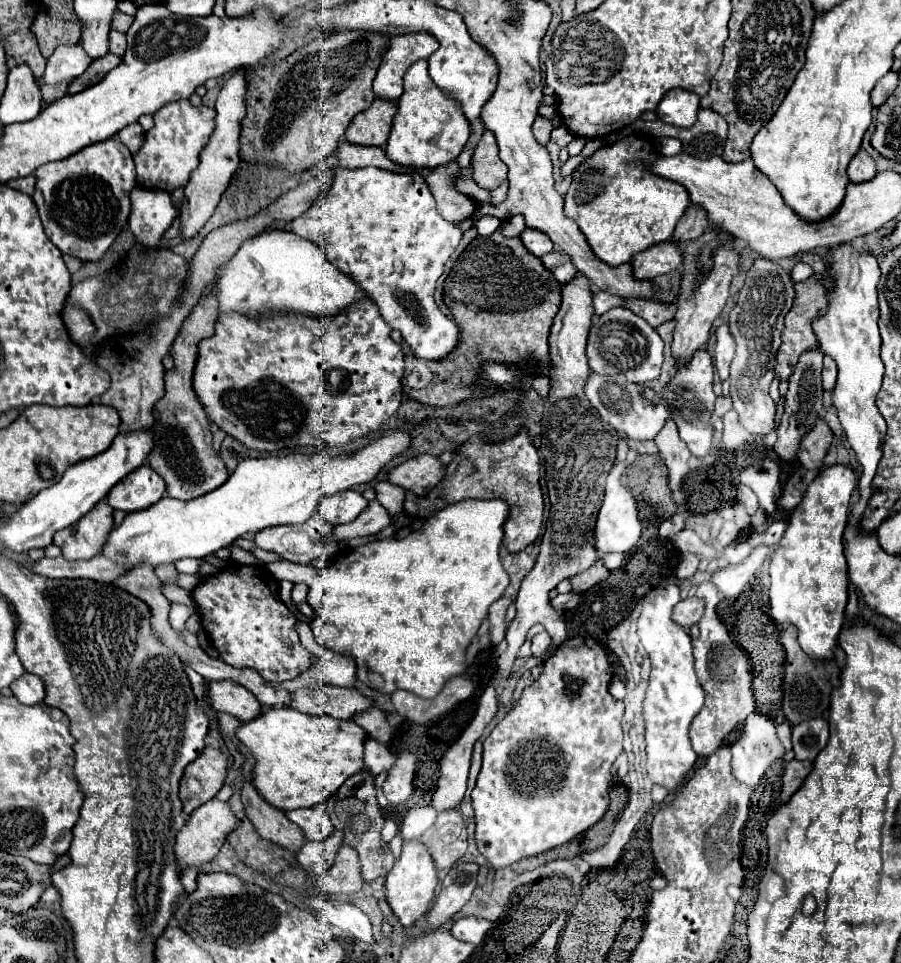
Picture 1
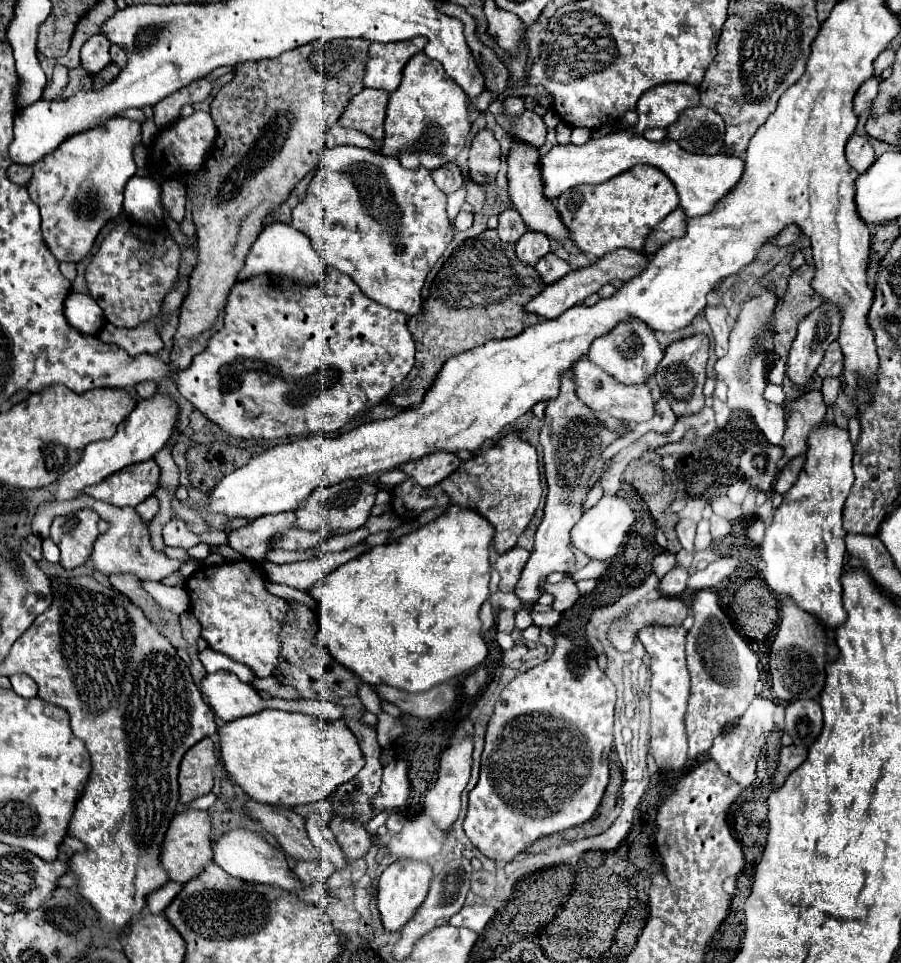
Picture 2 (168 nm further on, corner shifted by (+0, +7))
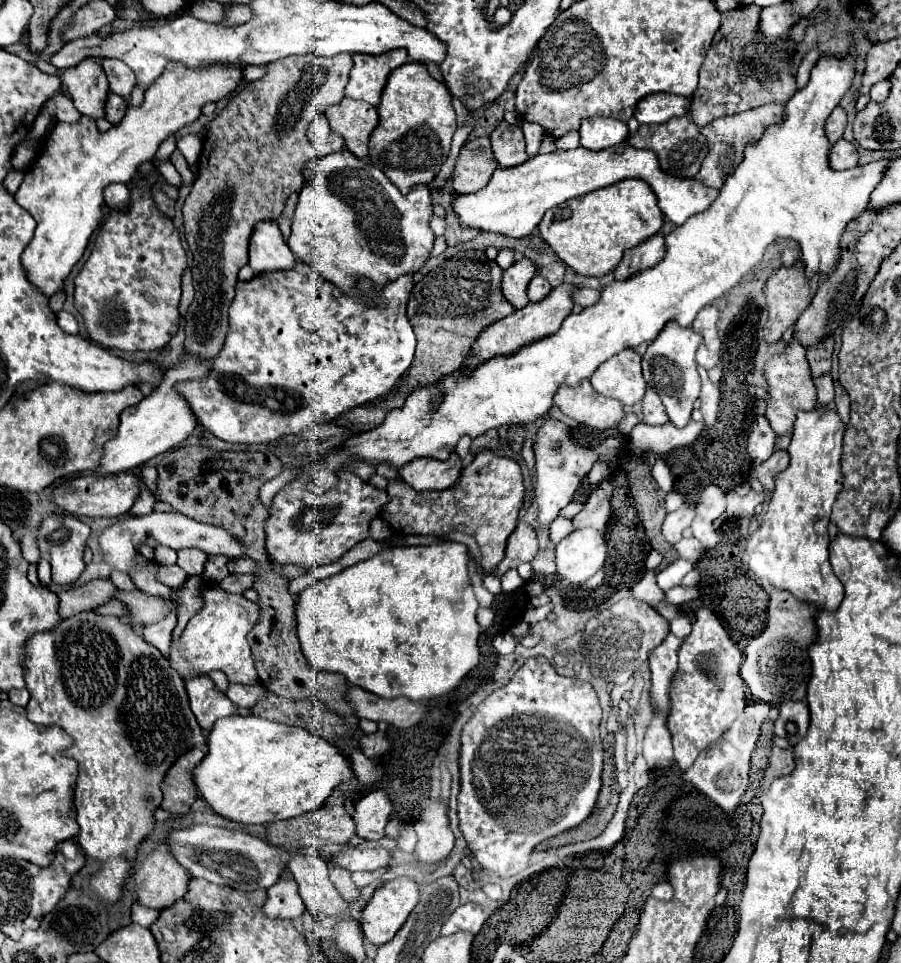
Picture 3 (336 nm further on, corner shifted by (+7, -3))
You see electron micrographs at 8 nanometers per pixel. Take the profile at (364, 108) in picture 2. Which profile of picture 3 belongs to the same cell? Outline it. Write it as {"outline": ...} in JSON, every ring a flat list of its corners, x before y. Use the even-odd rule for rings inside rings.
{"outline":[[342,99,342,103,326,109,326,119,332,131,340,133,346,149,356,157,368,157,368,141,378,123,378,109,366,101]]}

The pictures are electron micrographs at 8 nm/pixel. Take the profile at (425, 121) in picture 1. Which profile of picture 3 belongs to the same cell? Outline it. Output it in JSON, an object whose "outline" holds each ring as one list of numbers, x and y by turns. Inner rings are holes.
{"outline":[[410,61,390,73,390,79,382,93,382,103,378,105,380,123,370,137,370,161,380,167,388,179,406,195,416,183,428,185,440,173,444,161,450,153,452,135,456,131,456,113,452,107,452,95,442,81,436,81,424,63]]}

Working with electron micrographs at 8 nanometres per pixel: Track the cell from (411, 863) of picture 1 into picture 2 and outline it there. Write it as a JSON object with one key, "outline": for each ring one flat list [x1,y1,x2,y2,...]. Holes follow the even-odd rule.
{"outline":[[399,859,381,873,377,883,377,909,381,913,381,923,387,931,399,931,415,915,415,911,427,897,431,877,433,873,429,863,411,859]]}

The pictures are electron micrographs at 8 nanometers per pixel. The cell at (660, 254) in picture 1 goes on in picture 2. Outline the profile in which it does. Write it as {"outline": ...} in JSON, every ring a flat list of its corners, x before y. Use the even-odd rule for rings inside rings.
{"outline":[[619,249,615,253,607,253,601,259,597,259,593,265,585,267,585,269,577,269,567,273,563,279,547,285,537,297,533,297,533,301,527,303,525,311,527,313,535,313,541,319,557,319,559,315,563,315,567,309,583,303,583,299,591,293,597,293,601,285,605,283,623,283,629,277,635,277,639,271,643,271,643,265,647,265,647,257,641,251,629,251,629,249]]}

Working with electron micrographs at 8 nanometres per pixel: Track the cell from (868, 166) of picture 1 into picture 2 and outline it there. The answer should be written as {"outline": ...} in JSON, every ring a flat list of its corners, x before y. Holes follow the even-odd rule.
{"outline":[[859,135,849,137,847,147,845,147,845,155,847,155,849,165,853,169,857,169,859,173,865,173,871,167,871,163,875,161,873,147,869,145,869,141,865,137,859,137]]}

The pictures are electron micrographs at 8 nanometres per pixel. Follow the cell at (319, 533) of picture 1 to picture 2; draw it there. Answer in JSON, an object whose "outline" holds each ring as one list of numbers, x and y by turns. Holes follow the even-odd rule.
{"outline":[[291,511,259,517,251,521,249,527,231,531,227,545,241,553,245,559,261,563,265,559,265,553,271,549,271,537,283,529,291,529,291,521,295,521,295,515]]}

